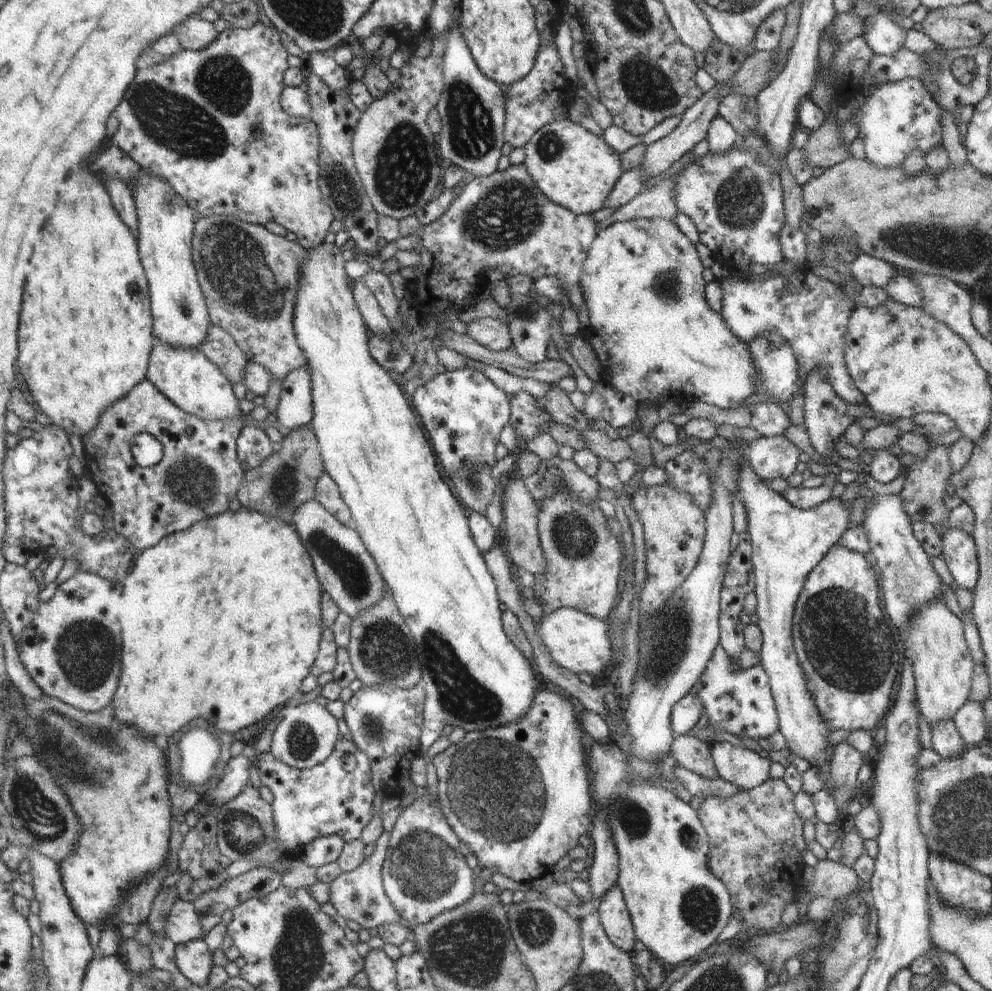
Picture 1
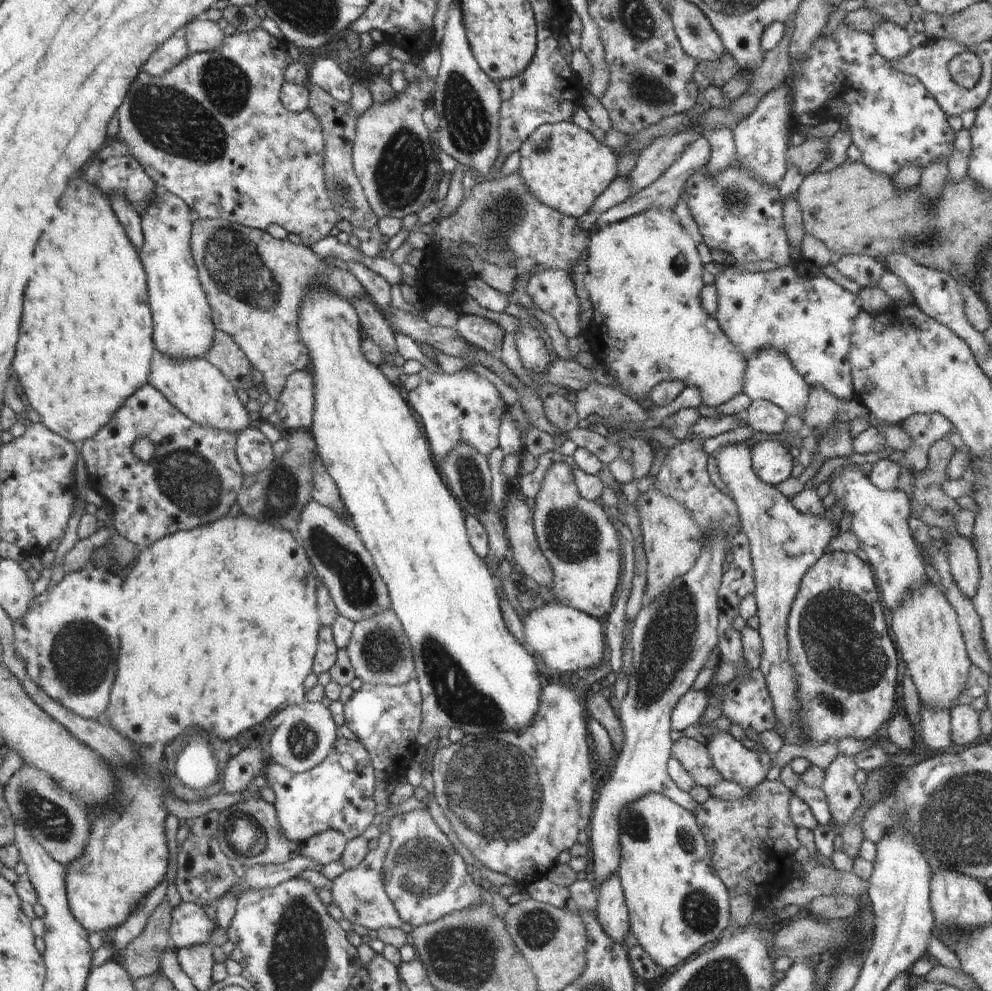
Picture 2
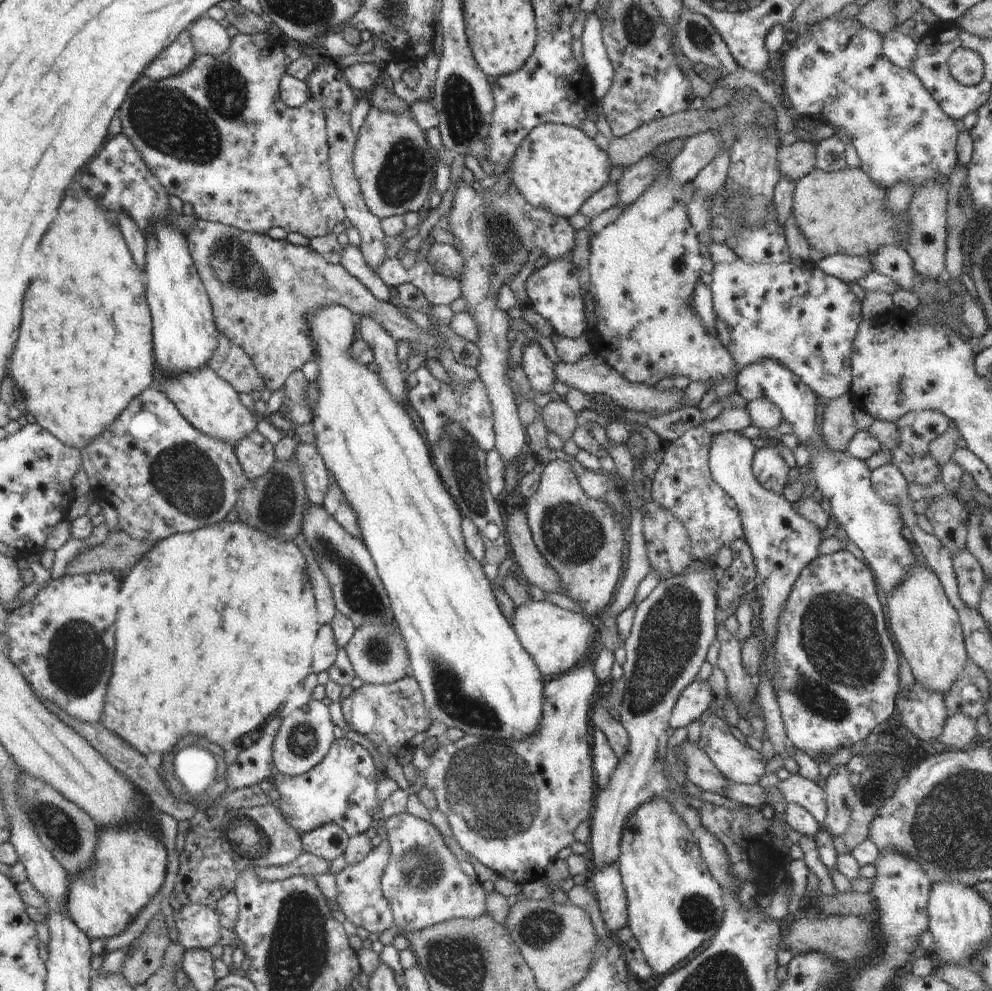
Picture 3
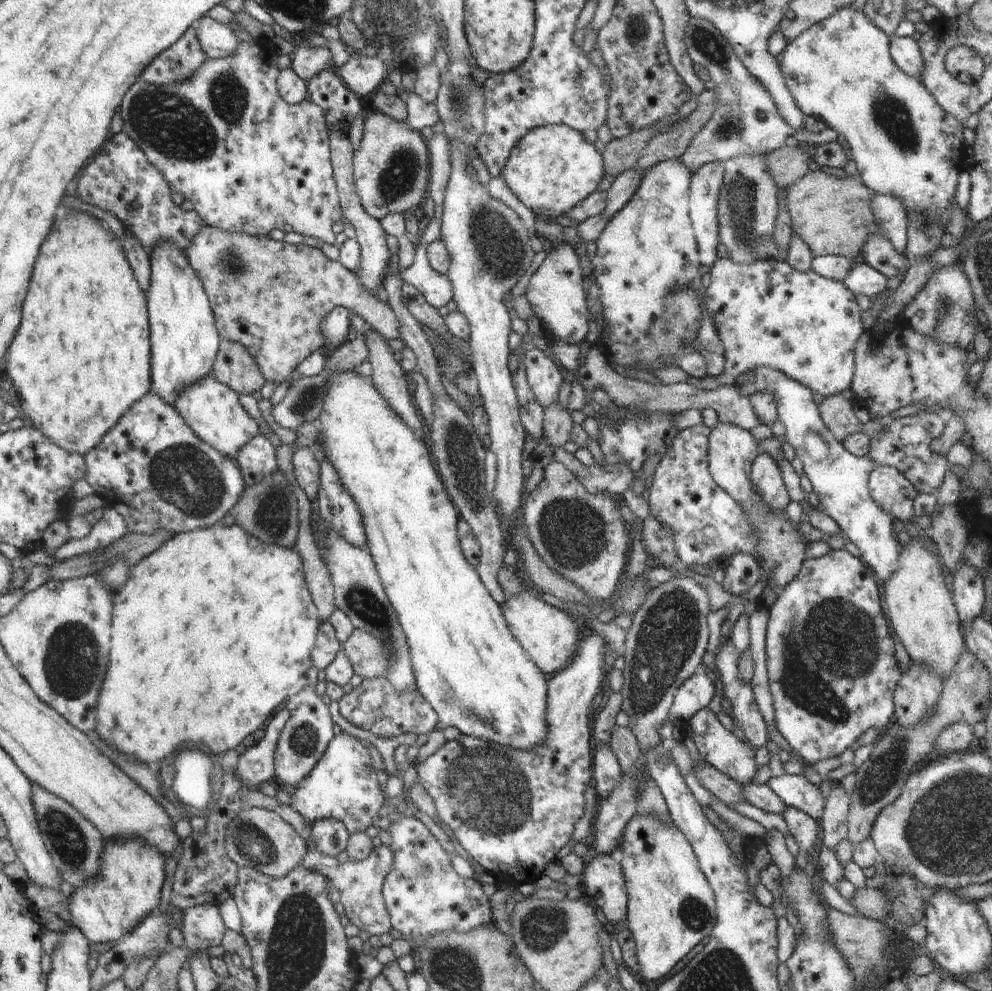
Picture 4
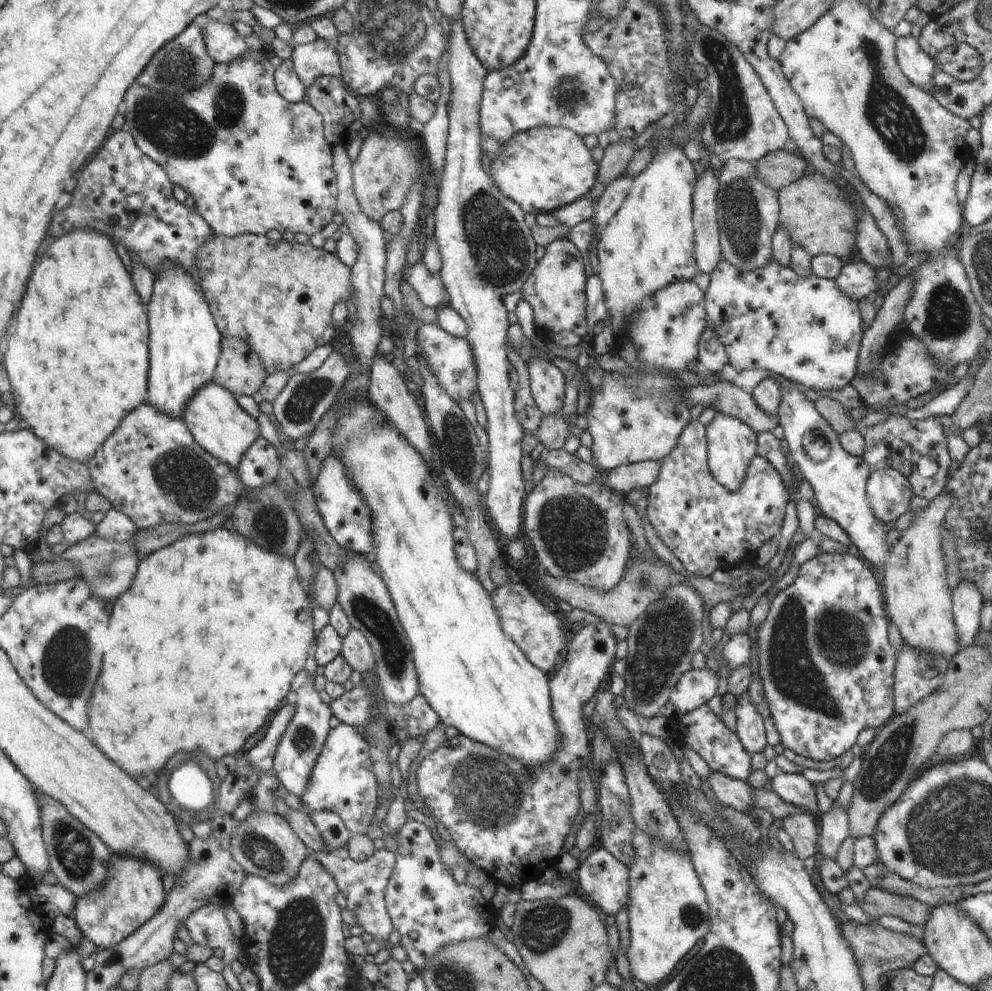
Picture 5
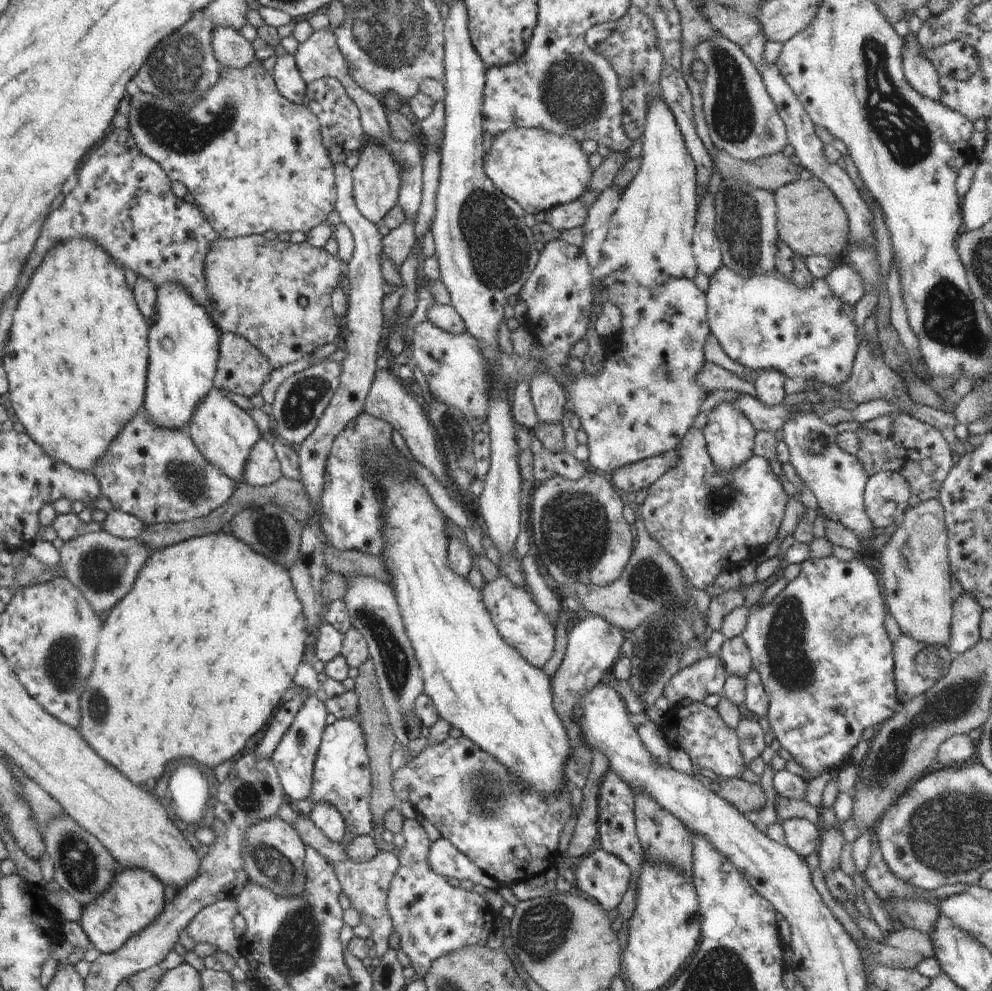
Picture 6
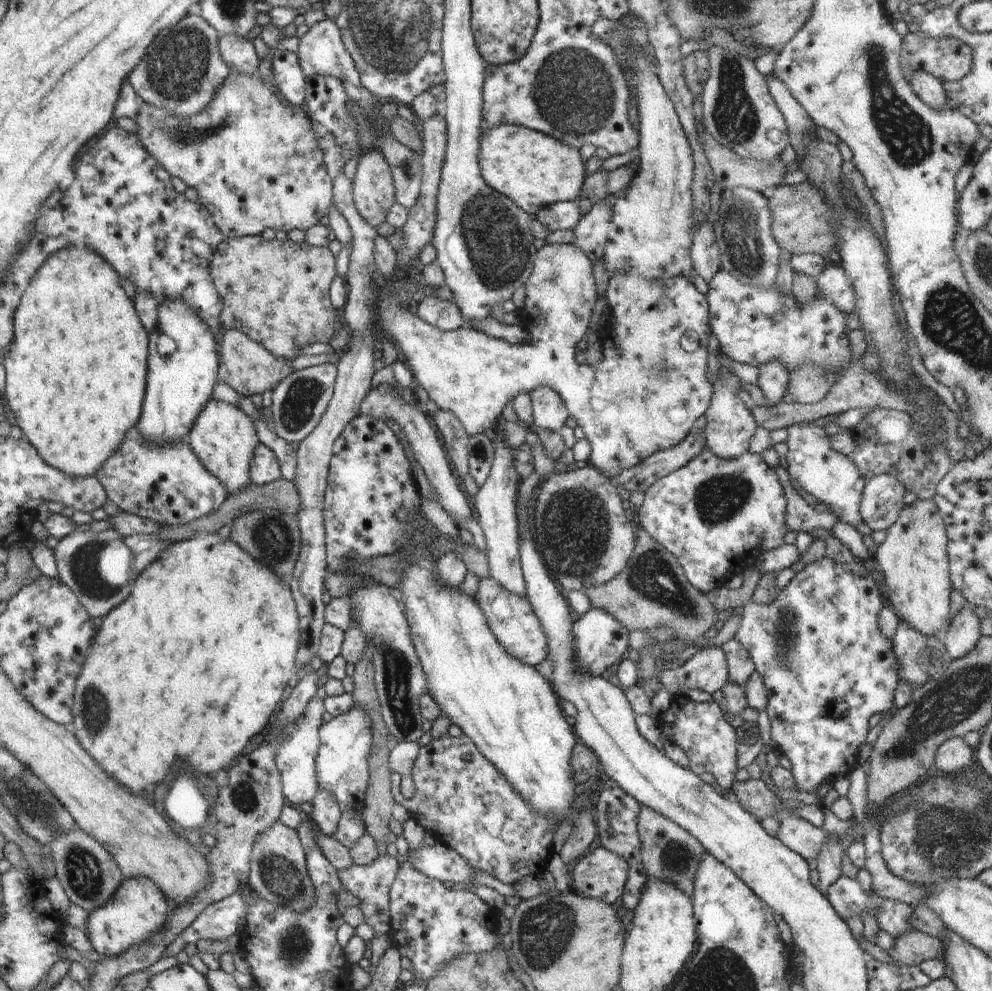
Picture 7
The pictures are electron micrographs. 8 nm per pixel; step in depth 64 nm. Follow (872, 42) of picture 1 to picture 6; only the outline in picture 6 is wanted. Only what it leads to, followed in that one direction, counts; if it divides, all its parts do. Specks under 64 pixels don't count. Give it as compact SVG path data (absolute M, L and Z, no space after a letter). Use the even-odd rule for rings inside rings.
M914 33L903 38L901 57L905 79L922 96L926 95L930 100L939 101L941 97L939 74L919 48L919 42Z

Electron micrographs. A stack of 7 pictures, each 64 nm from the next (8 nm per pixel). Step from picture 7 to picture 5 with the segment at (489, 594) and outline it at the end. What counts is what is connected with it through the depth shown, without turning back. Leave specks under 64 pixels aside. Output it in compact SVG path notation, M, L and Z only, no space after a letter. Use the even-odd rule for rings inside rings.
M521 581L506 583L491 594L493 607L500 617L503 631L522 650L527 659L542 672L552 675L558 667L560 654L567 649L566 627L560 612L550 610Z

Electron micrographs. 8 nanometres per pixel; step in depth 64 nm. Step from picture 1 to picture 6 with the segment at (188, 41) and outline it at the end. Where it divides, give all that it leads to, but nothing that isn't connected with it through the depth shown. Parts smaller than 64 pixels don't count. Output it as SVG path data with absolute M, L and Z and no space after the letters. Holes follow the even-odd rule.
M213 24L211 45L213 55L222 67L239 69L248 66L255 58L251 42L236 29Z

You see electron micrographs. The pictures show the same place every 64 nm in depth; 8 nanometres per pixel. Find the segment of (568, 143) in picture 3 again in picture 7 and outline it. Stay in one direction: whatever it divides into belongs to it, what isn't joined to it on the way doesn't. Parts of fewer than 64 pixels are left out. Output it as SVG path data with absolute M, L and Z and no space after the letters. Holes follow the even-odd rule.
M498 125L494 128L489 129L487 134L481 133L481 143L479 152L479 165L481 166L481 175L484 180L500 194L507 196L514 204L517 204L524 212L527 212L531 217L544 207L551 206L551 204L556 204L564 201L577 201L581 194L581 188L584 184L587 175L585 165L586 161L580 156L580 151L577 148L568 146L559 140L553 139L552 136L544 134L543 132L537 131L536 129L531 129L528 127L523 127L522 125Z

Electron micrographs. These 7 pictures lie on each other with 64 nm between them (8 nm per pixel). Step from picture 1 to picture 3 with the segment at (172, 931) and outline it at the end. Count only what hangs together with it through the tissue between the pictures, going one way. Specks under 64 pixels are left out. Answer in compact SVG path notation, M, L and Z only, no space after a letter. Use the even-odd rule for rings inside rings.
M198 903L182 905L179 912L174 912L174 918L178 930L176 943L180 943L185 949L209 949L220 938L221 924L210 907Z

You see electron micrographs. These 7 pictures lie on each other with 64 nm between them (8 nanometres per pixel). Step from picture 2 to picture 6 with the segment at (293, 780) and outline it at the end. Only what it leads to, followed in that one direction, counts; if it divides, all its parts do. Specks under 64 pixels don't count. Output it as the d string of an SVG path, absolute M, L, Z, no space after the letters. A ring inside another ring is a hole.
M337 719L334 724L326 725L315 758L311 793L307 799L315 806L326 803L336 808L354 835L371 836L375 831L369 805L373 789L369 766L366 737L358 719Z

